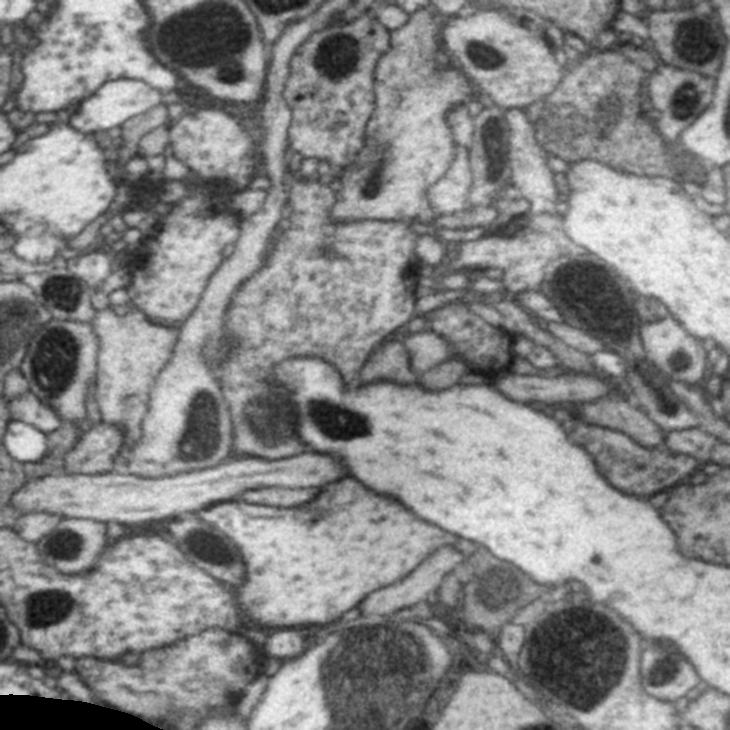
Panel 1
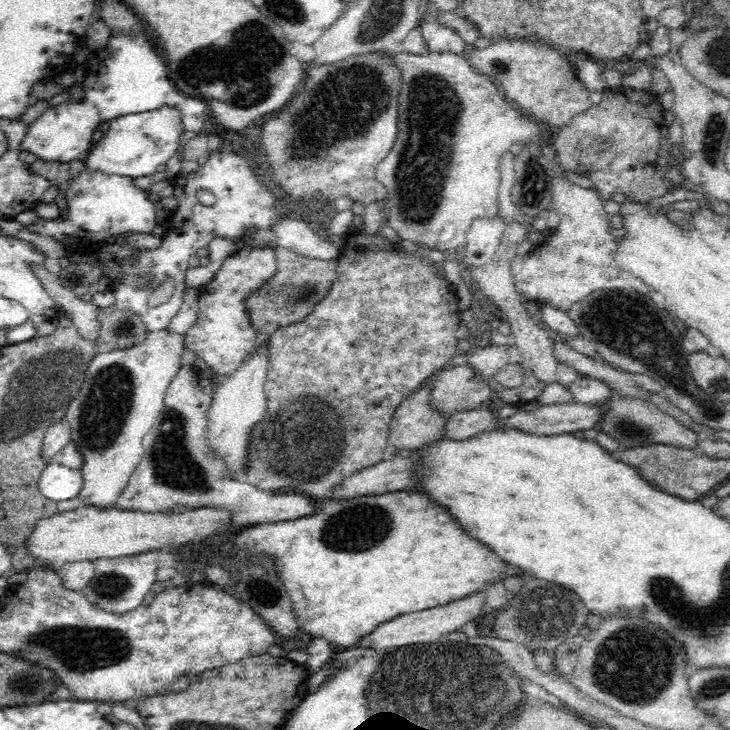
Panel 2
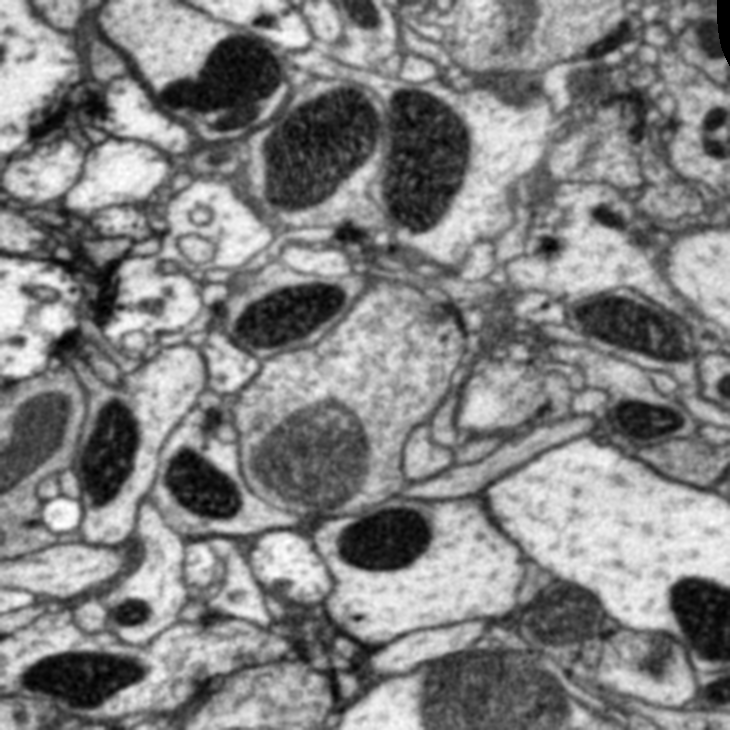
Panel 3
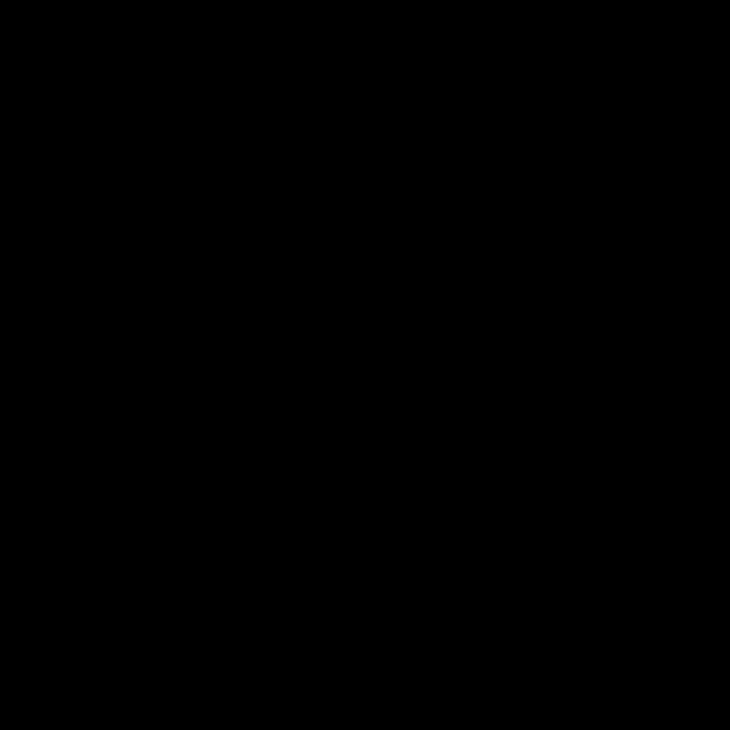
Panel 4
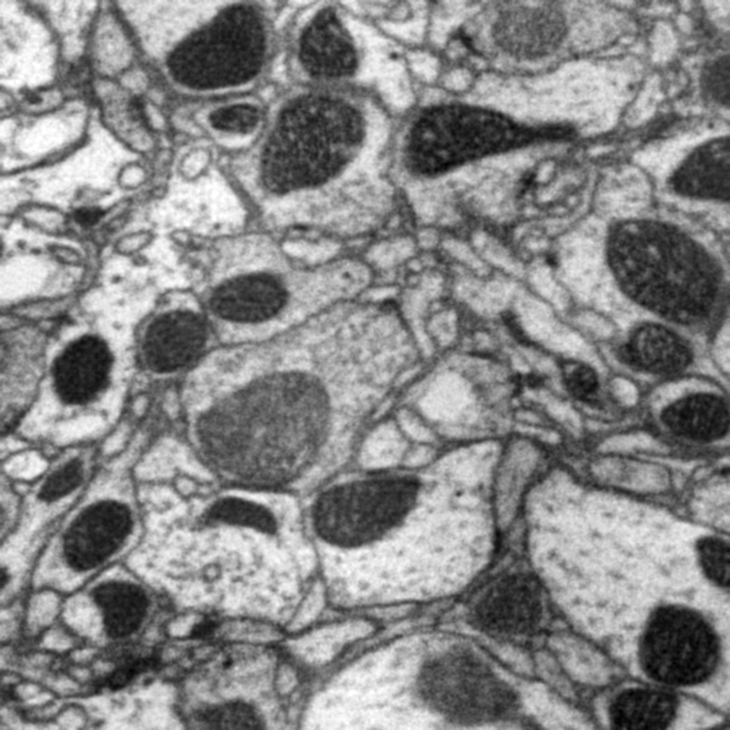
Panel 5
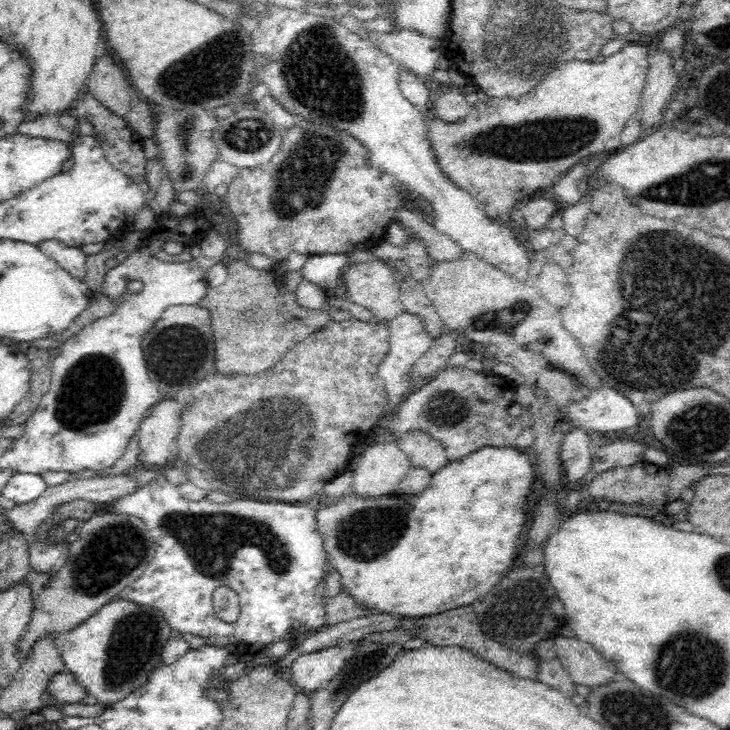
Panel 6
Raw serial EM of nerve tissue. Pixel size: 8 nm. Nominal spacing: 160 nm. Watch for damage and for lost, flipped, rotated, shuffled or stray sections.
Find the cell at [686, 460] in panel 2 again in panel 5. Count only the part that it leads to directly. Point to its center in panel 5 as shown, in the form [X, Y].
[636, 478]

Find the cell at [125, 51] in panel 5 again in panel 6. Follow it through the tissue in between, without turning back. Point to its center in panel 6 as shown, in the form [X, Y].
[109, 84]

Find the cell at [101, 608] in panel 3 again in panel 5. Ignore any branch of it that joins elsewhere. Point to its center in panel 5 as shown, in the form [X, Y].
[43, 608]

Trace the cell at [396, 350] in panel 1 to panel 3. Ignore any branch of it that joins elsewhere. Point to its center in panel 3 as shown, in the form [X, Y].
[423, 460]

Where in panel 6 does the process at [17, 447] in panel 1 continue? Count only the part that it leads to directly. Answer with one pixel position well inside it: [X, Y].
[23, 488]

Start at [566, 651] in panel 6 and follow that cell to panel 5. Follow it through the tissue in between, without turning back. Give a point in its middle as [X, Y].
[583, 662]

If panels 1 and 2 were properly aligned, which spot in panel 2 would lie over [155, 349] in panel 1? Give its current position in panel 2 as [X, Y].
[209, 380]

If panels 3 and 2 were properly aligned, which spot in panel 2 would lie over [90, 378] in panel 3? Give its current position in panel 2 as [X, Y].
[84, 353]

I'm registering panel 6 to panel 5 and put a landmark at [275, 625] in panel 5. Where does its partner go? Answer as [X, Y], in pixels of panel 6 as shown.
[287, 641]

